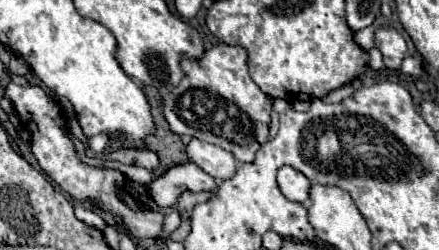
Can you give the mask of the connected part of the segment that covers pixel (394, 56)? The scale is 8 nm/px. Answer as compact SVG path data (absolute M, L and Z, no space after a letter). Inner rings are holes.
M376 28L374 32L376 48L384 56L384 66L390 70L400 70L402 60L406 56L406 40L394 28Z

